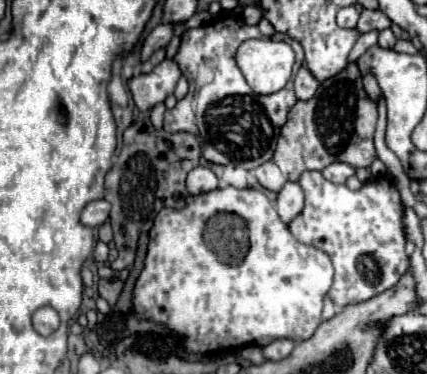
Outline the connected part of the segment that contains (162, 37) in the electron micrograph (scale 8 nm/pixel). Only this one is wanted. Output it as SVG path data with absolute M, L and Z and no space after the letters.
M157 25L143 41L143 47L141 47L141 55L139 55L139 61L145 63L153 51L165 47L173 37L173 25Z

